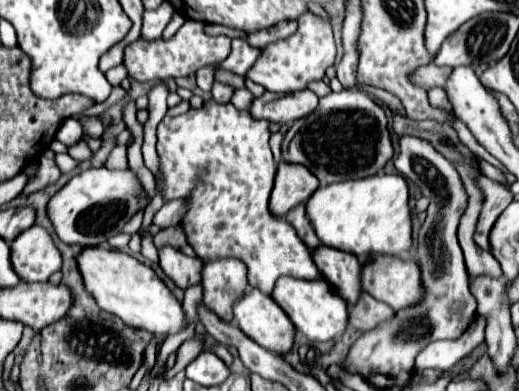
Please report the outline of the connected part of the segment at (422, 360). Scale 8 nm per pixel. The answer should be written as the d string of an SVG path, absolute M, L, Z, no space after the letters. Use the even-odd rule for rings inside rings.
M478 316L478 320L470 326L470 330L466 330L458 340L430 342L424 350L418 352L414 370L420 372L426 368L434 368L434 370L452 368L460 358L464 358L470 350L474 350L484 342L484 326L486 326L484 318Z

